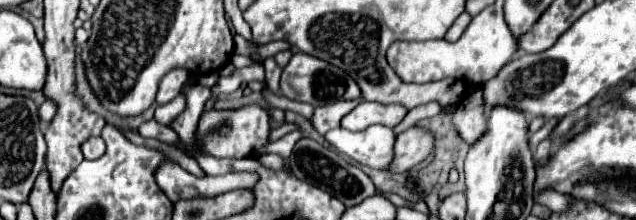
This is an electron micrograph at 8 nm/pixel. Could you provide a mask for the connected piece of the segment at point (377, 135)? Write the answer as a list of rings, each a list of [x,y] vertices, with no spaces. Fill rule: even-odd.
[[[372,125],[356,133],[338,127],[328,131],[326,139],[340,153],[372,169],[388,169],[394,159],[396,135],[390,127],[384,127],[384,125]]]

